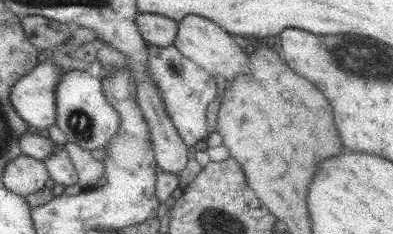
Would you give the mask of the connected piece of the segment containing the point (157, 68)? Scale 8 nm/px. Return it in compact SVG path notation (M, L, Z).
M174 44L167 47L147 46L148 73L160 89L167 115L188 148L208 137L207 108L216 99L217 84L206 70L185 58Z

